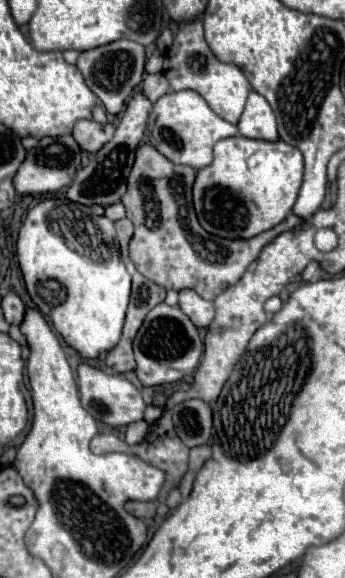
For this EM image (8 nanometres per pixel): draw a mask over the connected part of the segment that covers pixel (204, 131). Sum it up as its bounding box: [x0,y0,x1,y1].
[147,90,237,170]

